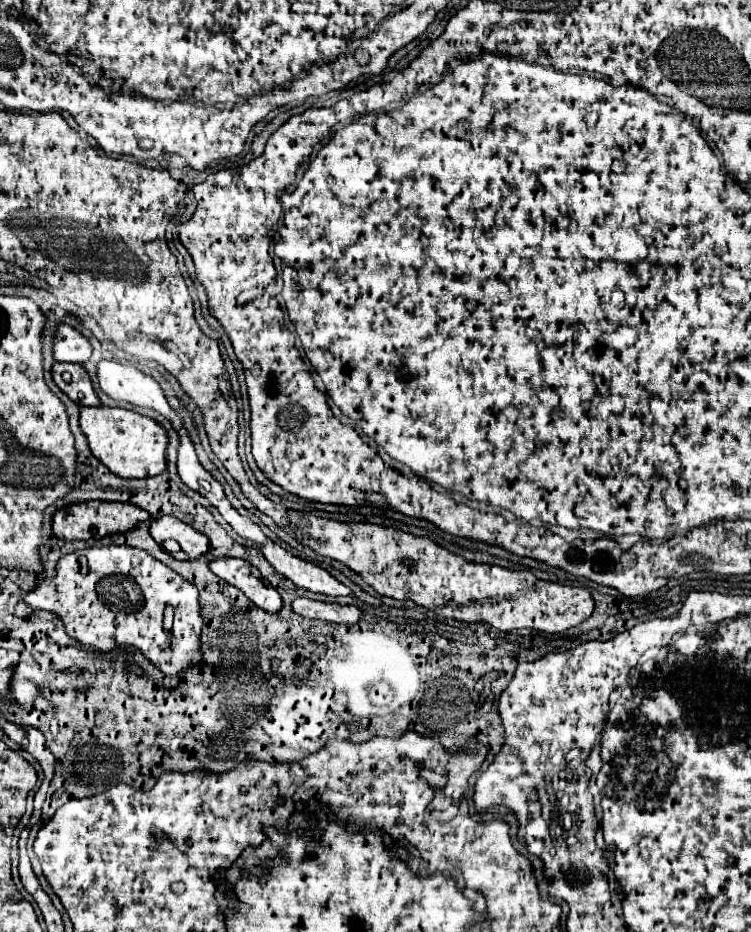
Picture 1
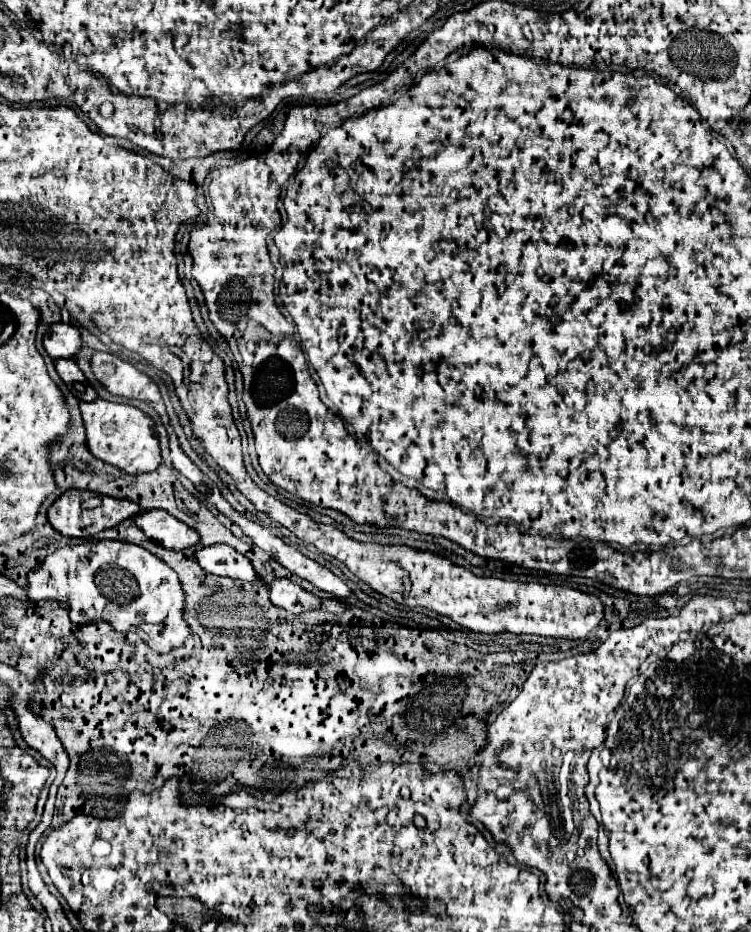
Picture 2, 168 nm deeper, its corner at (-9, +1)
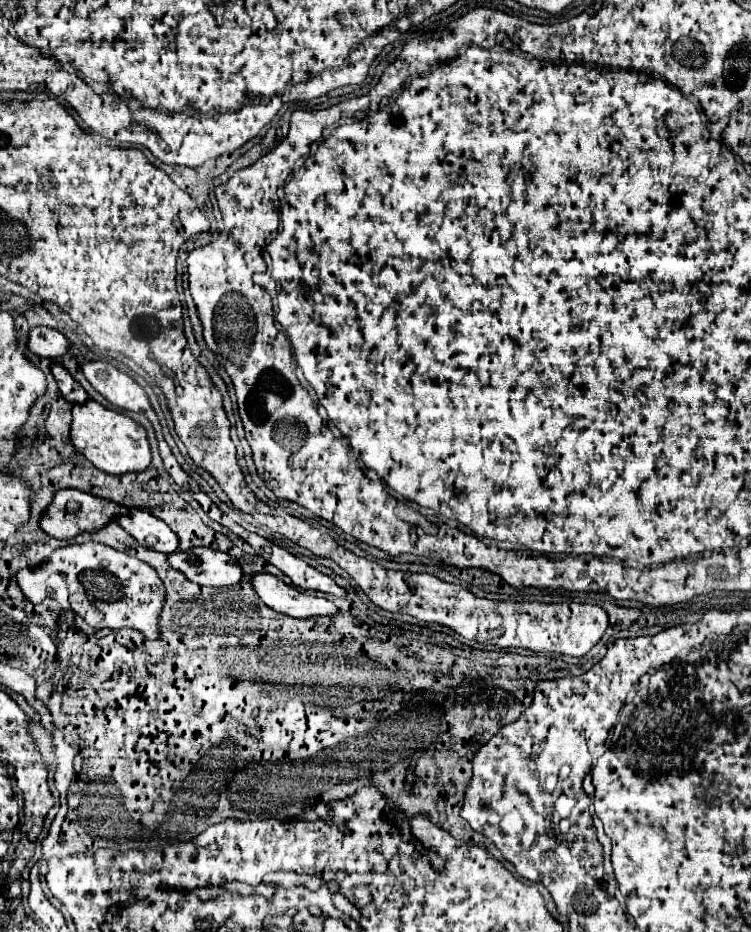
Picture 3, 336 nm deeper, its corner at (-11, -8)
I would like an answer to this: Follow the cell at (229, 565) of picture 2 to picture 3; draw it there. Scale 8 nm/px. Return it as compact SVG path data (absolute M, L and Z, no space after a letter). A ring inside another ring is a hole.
M213 548L177 550L167 554L167 562L199 586L235 586L243 576L237 558Z

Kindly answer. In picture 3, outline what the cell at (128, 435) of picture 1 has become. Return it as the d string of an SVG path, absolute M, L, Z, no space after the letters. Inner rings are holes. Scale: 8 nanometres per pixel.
M87 400L85 404L75 404L69 430L69 440L77 452L81 452L95 468L109 474L125 474L125 472L141 472L151 466L151 450L147 442L147 432L135 420L115 410L103 408L95 400Z

